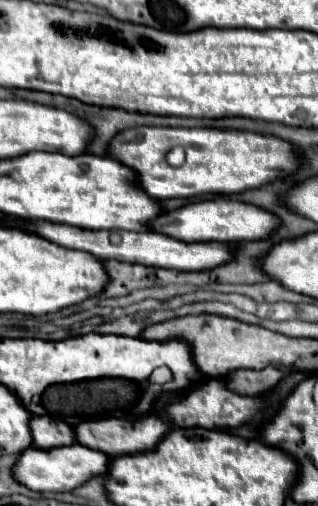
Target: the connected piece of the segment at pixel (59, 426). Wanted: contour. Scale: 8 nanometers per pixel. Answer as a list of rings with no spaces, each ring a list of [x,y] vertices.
[[[32,417],[30,433],[32,433],[32,443],[40,449],[52,449],[74,443],[72,427],[50,417]]]

